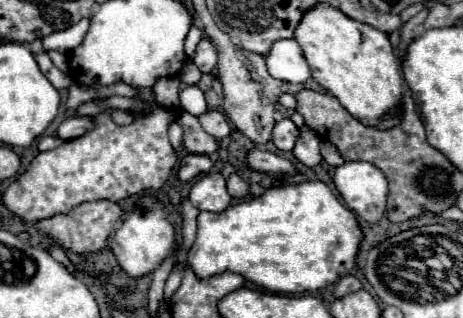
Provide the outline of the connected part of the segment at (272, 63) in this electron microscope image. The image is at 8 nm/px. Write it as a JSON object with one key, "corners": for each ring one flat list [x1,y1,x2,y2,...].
{"corners":[[280,39,266,55,268,73,286,83,304,85,310,79,310,67,300,45,294,39]]}

